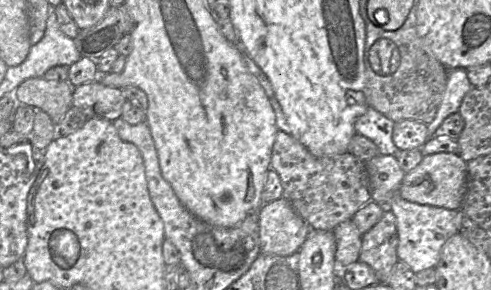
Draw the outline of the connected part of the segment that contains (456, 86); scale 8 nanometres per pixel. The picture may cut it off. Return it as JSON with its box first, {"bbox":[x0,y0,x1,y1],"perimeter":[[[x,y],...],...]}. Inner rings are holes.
{"bbox":[428,68,472,138],"perimeter":[[[454,68],[447,71],[446,88],[442,101],[437,109],[434,119],[428,124],[429,138],[435,136],[437,128],[449,115],[458,112],[466,93],[472,88],[466,69]]]}

